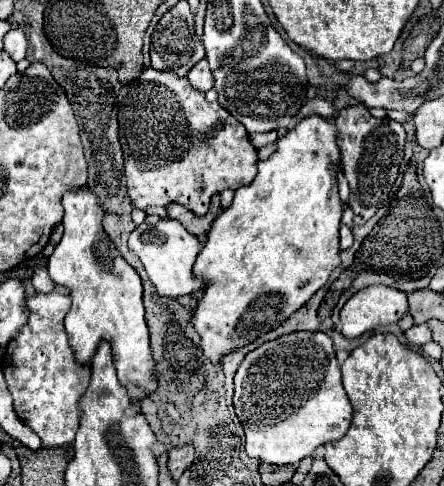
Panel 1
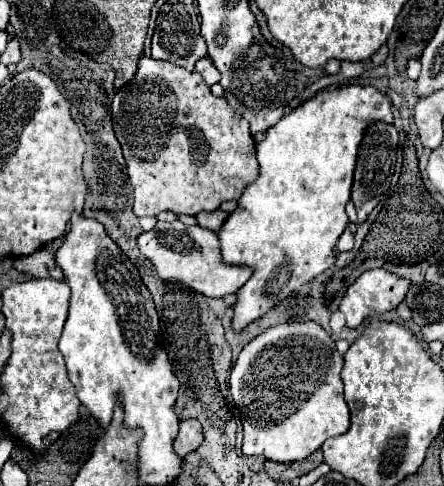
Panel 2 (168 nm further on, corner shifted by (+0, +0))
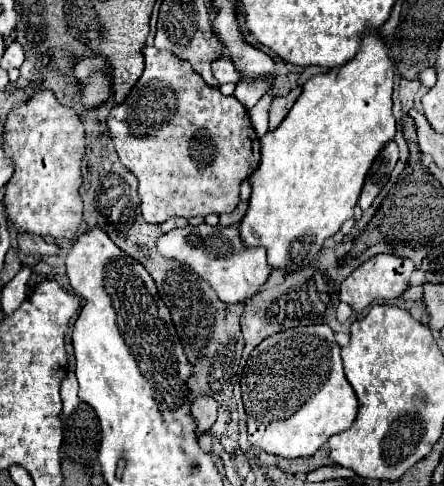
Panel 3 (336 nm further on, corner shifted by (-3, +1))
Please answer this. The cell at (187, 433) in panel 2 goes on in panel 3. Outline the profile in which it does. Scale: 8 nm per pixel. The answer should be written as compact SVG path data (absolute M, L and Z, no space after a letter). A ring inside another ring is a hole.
M201 393L201 395L195 397L191 413L193 413L195 421L197 421L197 435L201 435L201 433L211 429L211 425L217 419L217 407L219 407L219 403L211 395Z

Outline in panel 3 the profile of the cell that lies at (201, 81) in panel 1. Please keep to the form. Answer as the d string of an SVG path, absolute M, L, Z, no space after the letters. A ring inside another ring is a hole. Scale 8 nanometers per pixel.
M217 59L213 63L213 75L219 83L239 83L239 71L235 69L233 61L231 59Z

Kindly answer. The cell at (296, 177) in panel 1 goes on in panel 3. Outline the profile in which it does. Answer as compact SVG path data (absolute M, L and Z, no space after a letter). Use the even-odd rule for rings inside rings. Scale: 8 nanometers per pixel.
M367 31L363 37L361 37L361 43L363 47L359 47L357 55L339 65L339 67L333 67L329 69L327 73L321 73L321 75L315 75L311 77L309 81L303 83L301 87L301 95L297 97L295 105L291 107L291 111L287 113L287 117L283 119L283 123L275 129L275 131L269 131L263 139L261 139L261 163L259 167L255 169L255 173L249 177L251 181L251 187L253 187L253 193L251 193L251 199L249 199L249 209L247 209L247 215L243 217L239 229L241 229L241 239L247 247L265 247L269 251L269 265L273 269L291 269L291 271L297 271L301 267L307 267L309 263L315 261L317 253L321 251L323 247L323 241L331 235L335 235L343 221L351 219L353 217L353 207L357 205L357 199L359 199L359 193L361 193L361 187L363 187L363 181L367 177L367 171L371 169L375 157L379 155L379 151L389 143L393 141L395 137L395 119L393 119L393 61L389 57L389 51L387 51L387 45L383 41L383 37L379 35L379 31Z

